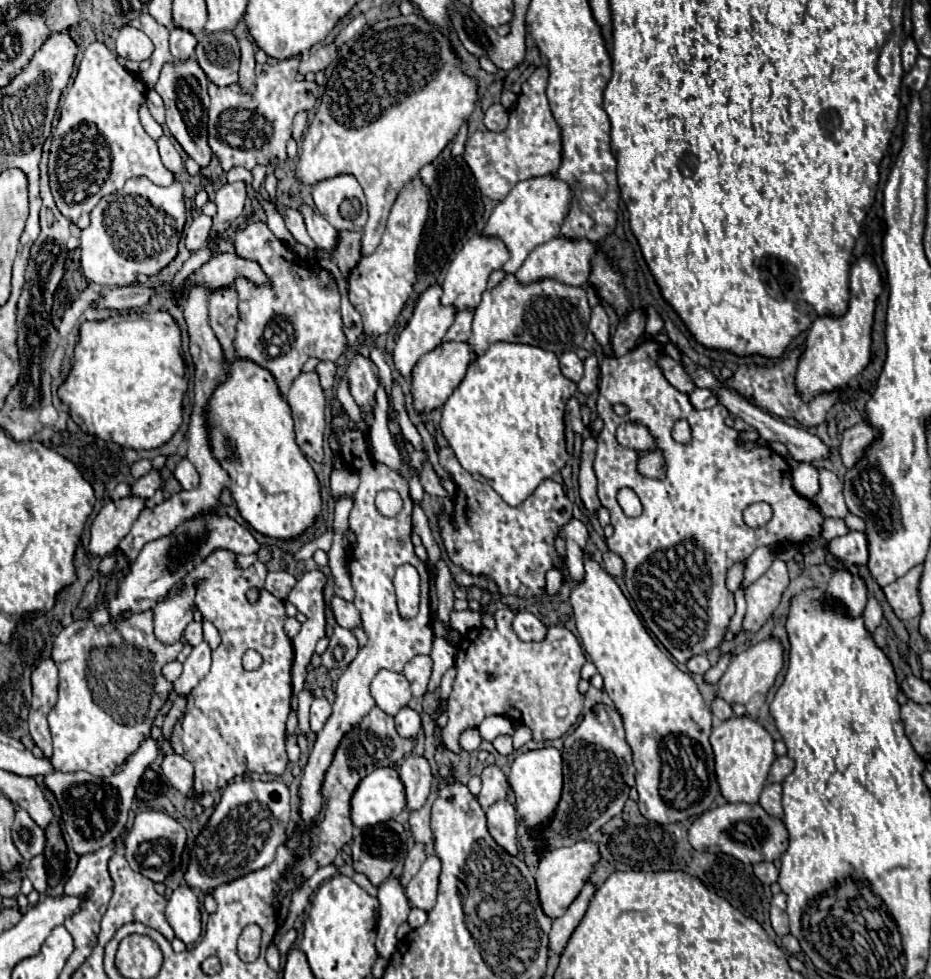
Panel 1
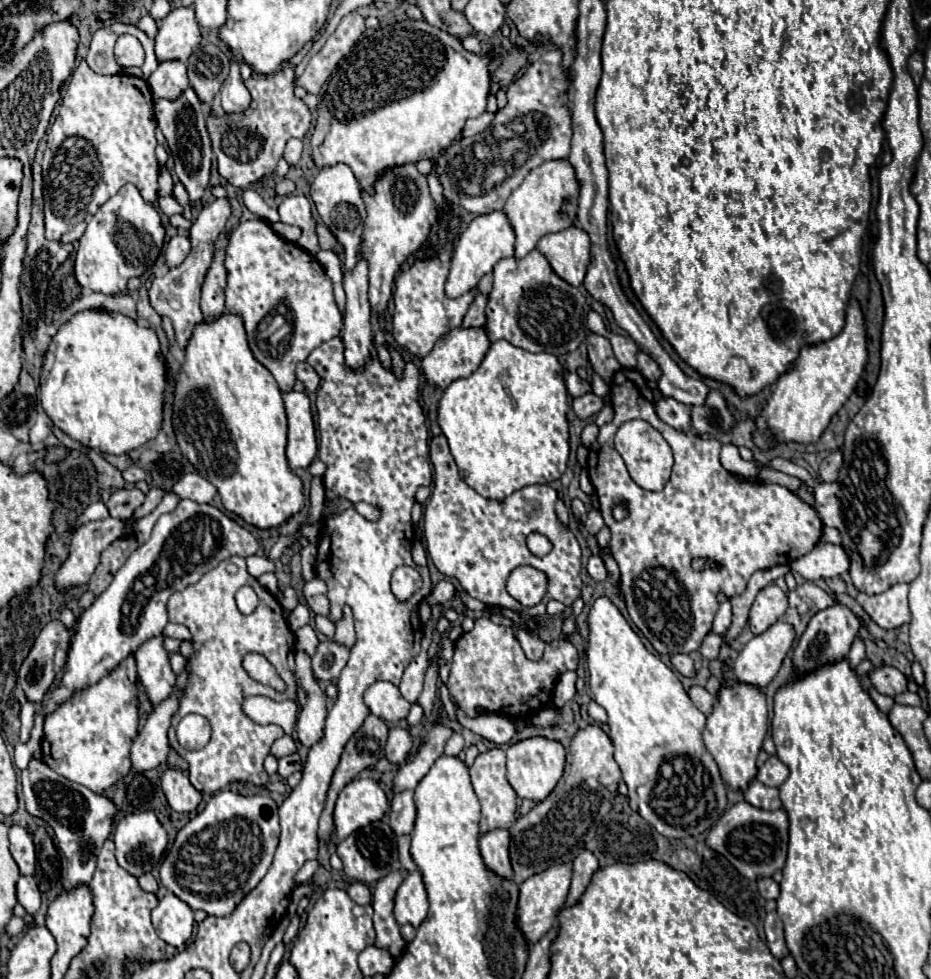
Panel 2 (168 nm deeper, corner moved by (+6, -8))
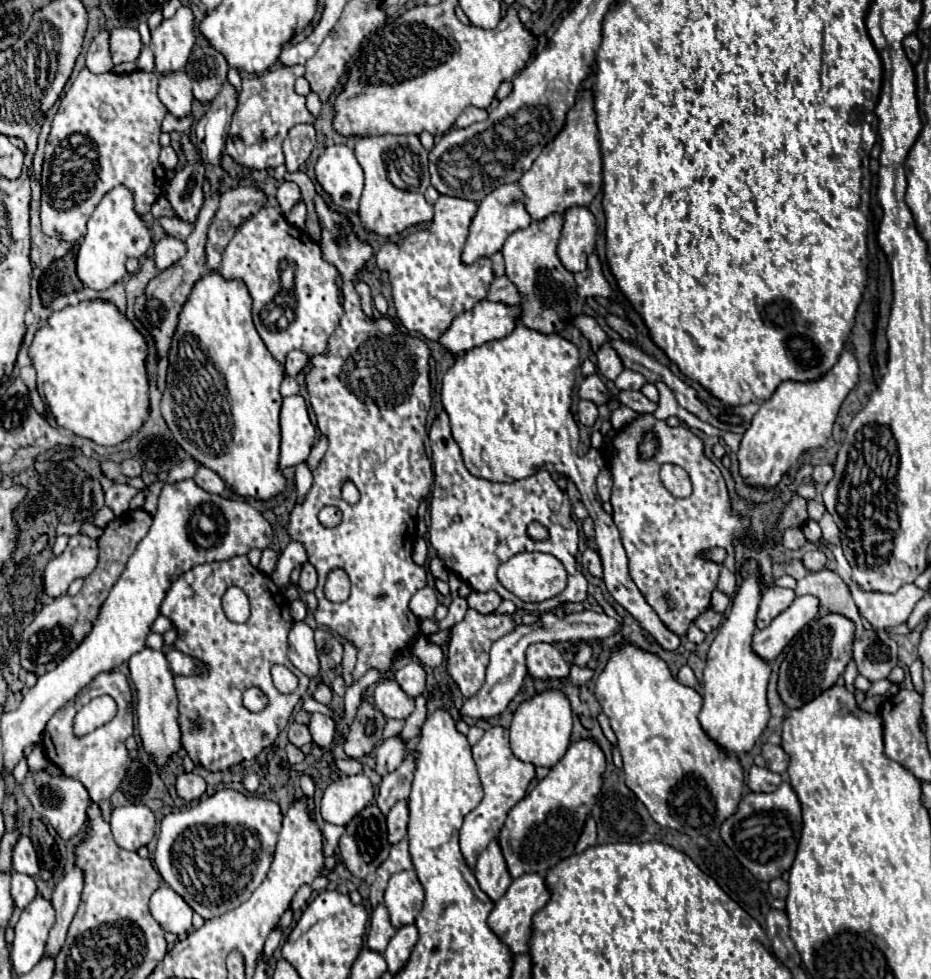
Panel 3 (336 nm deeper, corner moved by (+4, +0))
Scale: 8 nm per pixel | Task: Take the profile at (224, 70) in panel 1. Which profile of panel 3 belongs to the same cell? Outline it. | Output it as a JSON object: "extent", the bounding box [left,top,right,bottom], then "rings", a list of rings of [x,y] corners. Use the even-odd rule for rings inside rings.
{"extent":[185,47,229,103],"rings":[[[195,47],[185,67],[185,73],[193,85],[195,99],[201,103],[215,99],[227,79],[227,69],[229,65],[219,51],[211,47]]]}

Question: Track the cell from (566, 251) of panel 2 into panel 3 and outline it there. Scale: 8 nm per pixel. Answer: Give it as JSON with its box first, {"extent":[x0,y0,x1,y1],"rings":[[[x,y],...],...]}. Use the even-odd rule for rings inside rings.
{"extent":[557,207,597,273],"rings":[[[571,207],[565,213],[565,225],[557,247],[559,259],[567,271],[577,273],[587,267],[587,257],[595,251],[597,223],[587,207]]]}

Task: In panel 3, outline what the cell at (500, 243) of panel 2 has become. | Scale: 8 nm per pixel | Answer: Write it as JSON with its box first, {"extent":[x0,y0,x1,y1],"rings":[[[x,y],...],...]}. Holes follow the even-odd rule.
{"extent":[463,183,531,263],"rings":[[[505,183],[499,185],[497,189],[493,189],[481,203],[479,203],[479,211],[471,221],[469,227],[469,237],[465,243],[465,251],[463,251],[463,261],[465,263],[473,263],[479,257],[487,255],[491,257],[495,251],[499,251],[505,243],[505,239],[515,231],[515,229],[523,229],[531,223],[531,215],[525,209],[525,195],[519,187],[519,183]]]}

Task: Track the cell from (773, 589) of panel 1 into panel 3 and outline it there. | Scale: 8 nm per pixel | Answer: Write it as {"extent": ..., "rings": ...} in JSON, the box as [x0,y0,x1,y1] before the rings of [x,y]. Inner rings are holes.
{"extent":[757,587,795,629],"rings":[[[767,587],[759,605],[757,613],[757,629],[765,629],[781,611],[785,611],[795,599],[793,589],[783,589],[783,587]]]}

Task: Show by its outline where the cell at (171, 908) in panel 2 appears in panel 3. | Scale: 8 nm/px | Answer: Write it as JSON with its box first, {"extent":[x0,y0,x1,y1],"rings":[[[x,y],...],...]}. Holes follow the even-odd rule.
{"extent":[149,885,193,935],"rings":[[[161,885],[151,895],[149,909],[163,931],[171,931],[175,935],[181,935],[191,929],[191,917],[193,917],[191,907],[183,901],[183,897],[179,897],[167,885]]]}

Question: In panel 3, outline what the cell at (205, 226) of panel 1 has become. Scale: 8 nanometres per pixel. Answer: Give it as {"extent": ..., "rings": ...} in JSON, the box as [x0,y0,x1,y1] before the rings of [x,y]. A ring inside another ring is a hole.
{"extent":[153,235,187,271],"rings":[[[165,235],[157,245],[155,245],[155,255],[153,255],[153,261],[155,261],[155,267],[159,271],[171,267],[173,263],[177,263],[183,255],[187,253],[187,247],[183,241],[171,237],[171,235]]]}

